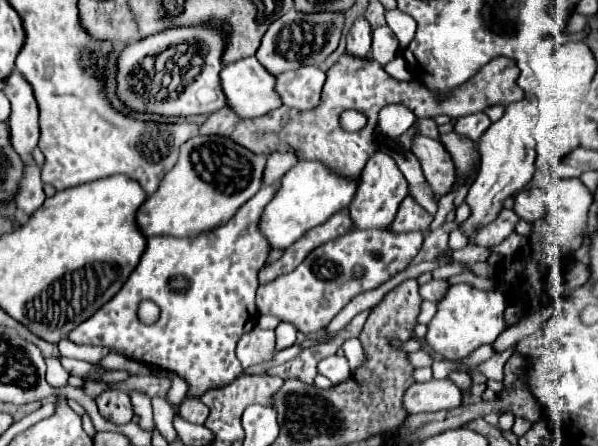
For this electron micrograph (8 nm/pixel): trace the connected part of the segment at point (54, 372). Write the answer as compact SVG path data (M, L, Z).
M50 357L50 359L46 359L46 365L48 365L48 371L46 371L48 385L52 385L56 389L66 387L66 383L68 383L68 371L64 371L64 367L60 365L60 361L52 361L52 357Z

